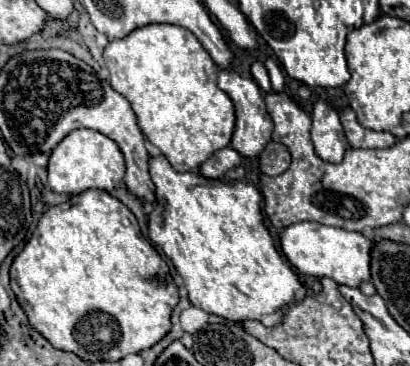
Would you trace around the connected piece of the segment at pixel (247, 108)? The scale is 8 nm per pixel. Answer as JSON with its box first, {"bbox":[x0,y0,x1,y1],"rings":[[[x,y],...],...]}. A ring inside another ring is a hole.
{"bbox":[219,70,273,158],"rings":[[[219,70],[219,88],[233,100],[235,106],[235,132],[231,138],[231,148],[237,150],[239,154],[243,154],[245,158],[257,158],[263,148],[267,146],[267,142],[271,140],[271,132],[273,132],[273,120],[265,110],[265,102],[261,98],[261,90],[257,86],[255,80],[251,78],[243,78],[239,76],[235,70]]]}

